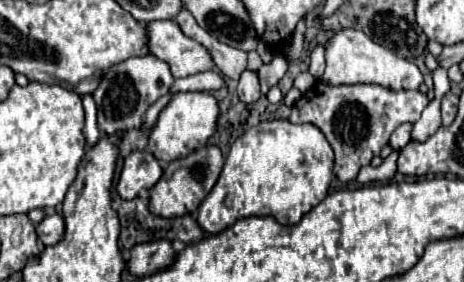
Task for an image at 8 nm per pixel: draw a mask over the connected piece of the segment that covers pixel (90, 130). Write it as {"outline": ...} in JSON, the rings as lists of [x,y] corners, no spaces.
{"outline":[[[84,96],[84,110],[86,110],[86,126],[84,126],[84,136],[86,136],[86,146],[94,146],[100,140],[100,128],[96,122],[96,106],[92,96]]]}

